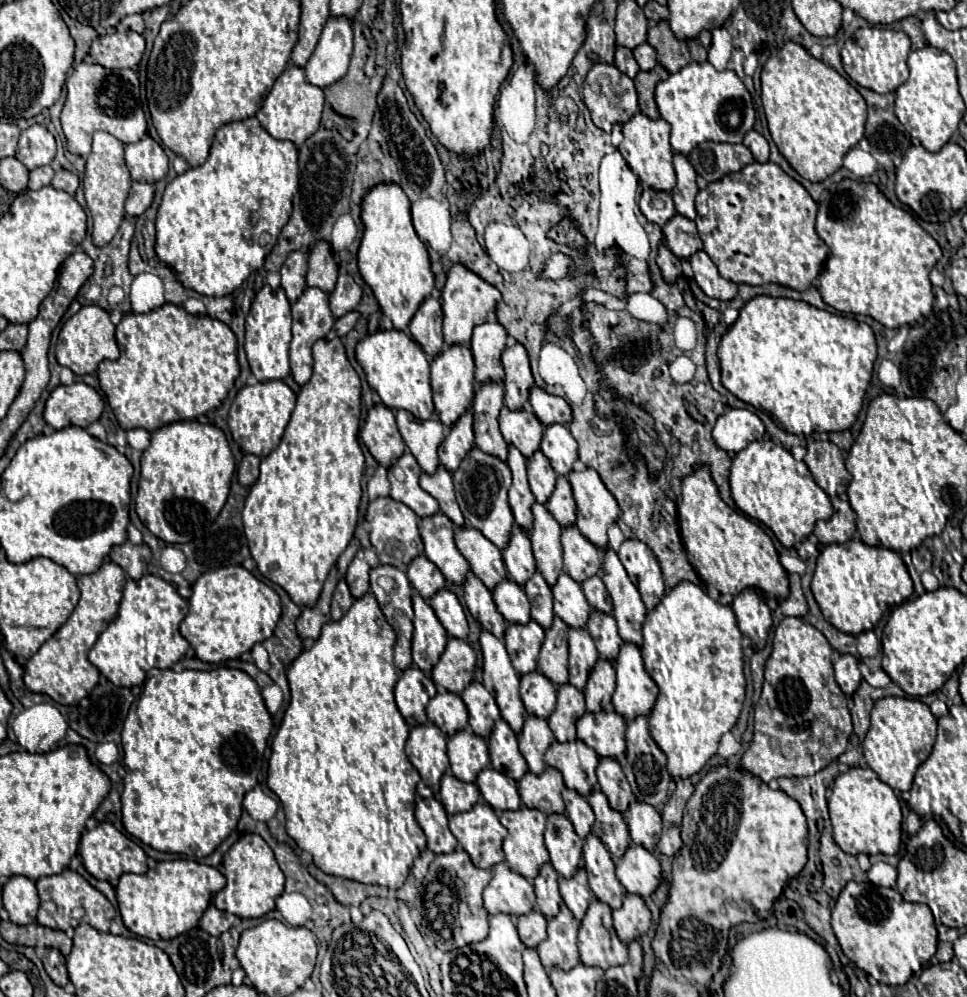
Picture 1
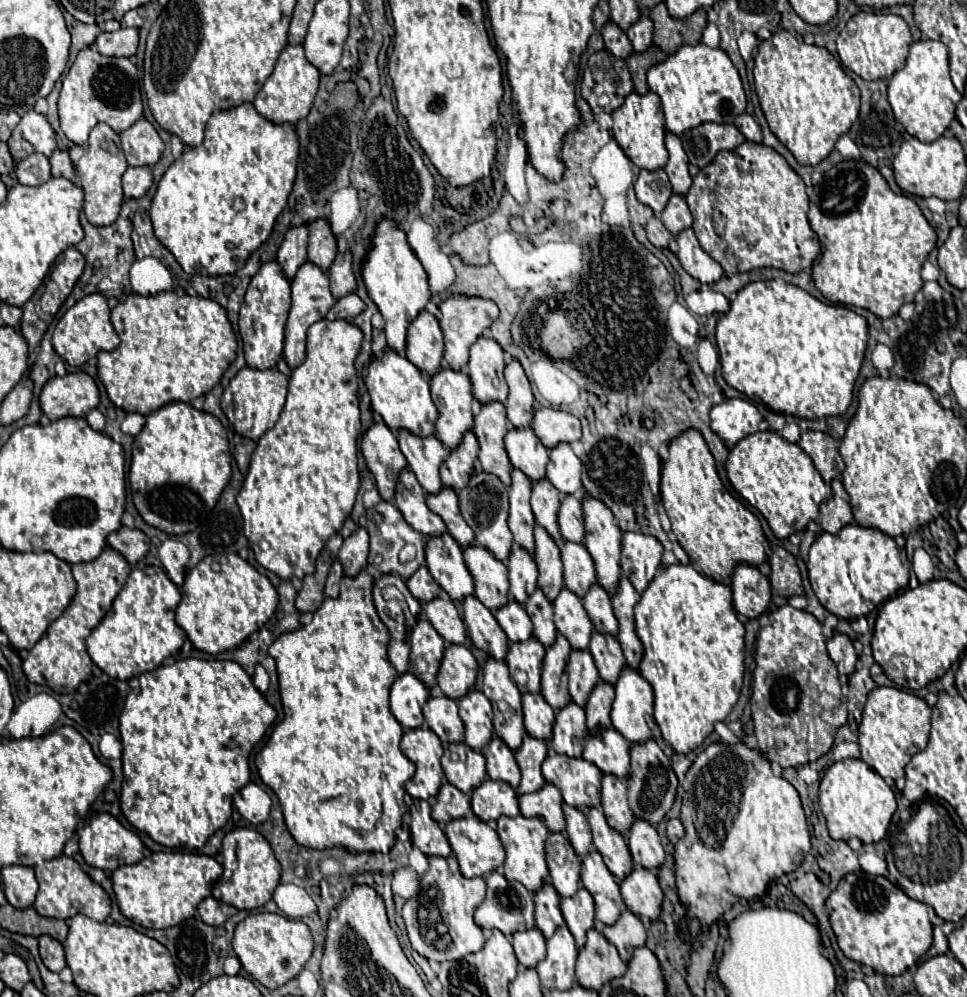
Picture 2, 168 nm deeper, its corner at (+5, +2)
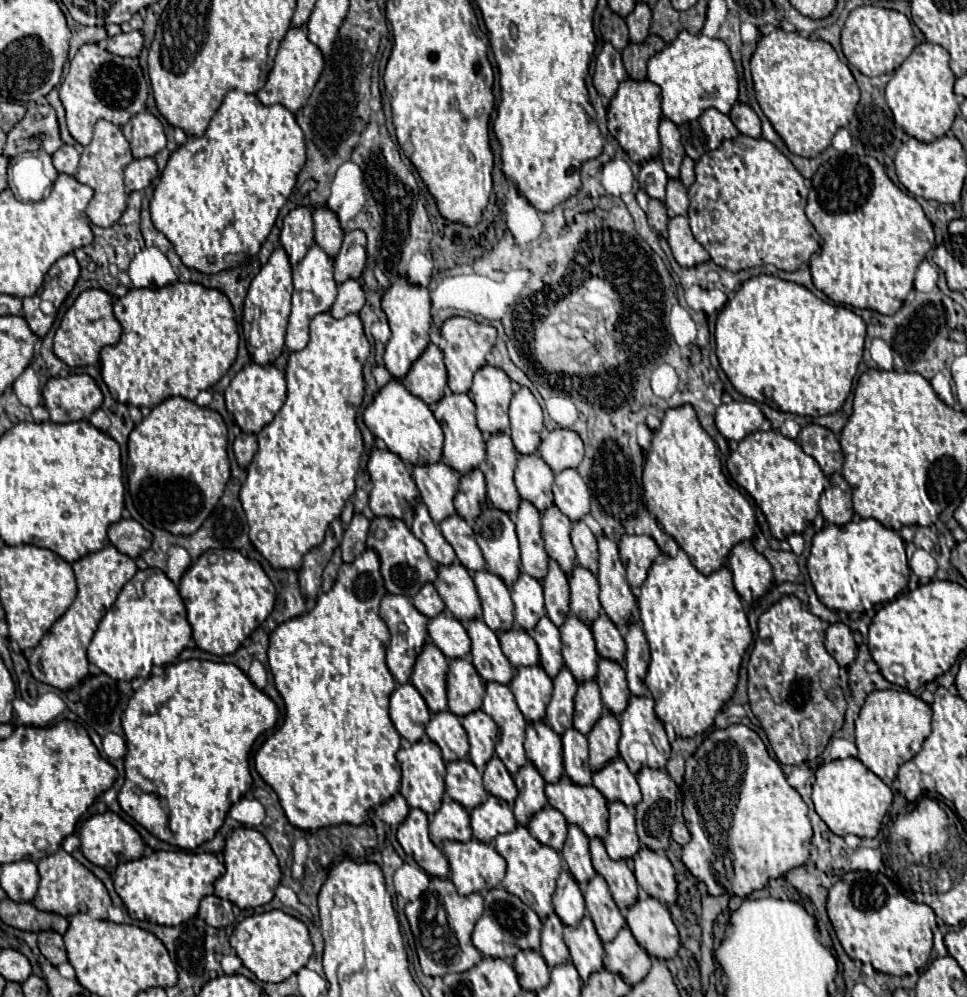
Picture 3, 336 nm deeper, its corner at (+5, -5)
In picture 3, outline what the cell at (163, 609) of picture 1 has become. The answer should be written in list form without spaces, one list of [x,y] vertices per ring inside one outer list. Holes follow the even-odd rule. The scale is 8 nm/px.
[[[147,568],[139,570],[121,590],[115,604],[107,610],[103,620],[99,622],[99,628],[87,648],[87,658],[91,664],[95,664],[101,672],[111,676],[113,680],[133,680],[133,678],[149,678],[151,670],[155,666],[171,664],[179,658],[183,648],[191,642],[191,626],[185,618],[183,600],[179,596],[179,590],[175,584],[163,574],[159,568]]]

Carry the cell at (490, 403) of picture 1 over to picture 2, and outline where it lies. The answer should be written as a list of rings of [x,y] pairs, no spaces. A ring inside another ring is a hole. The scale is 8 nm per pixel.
[[[487,403],[481,413],[475,415],[475,435],[479,439],[479,463],[485,473],[491,473],[511,485],[511,461],[507,457],[503,439],[507,435],[507,413],[501,403]]]

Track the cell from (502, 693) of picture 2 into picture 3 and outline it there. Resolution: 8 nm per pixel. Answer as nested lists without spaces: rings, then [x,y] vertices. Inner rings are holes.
[[[487,682],[481,710],[495,720],[499,728],[499,742],[495,746],[495,752],[503,760],[507,770],[515,774],[523,764],[527,764],[527,756],[523,750],[527,722],[519,712],[509,686],[499,682]]]

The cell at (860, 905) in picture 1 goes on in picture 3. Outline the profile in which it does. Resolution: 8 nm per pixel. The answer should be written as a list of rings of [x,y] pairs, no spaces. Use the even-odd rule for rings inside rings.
[[[845,874],[829,890],[827,914],[849,958],[871,964],[877,972],[889,976],[911,976],[917,974],[931,956],[933,932],[937,927],[935,913],[925,904],[911,902],[883,874]]]

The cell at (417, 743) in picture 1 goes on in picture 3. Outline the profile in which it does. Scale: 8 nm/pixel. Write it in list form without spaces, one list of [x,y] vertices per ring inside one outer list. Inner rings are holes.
[[[419,740],[411,744],[409,748],[401,748],[397,752],[397,760],[403,768],[403,780],[401,780],[401,796],[407,800],[411,808],[421,808],[425,814],[433,814],[441,806],[441,798],[445,792],[445,762],[441,758],[439,746],[431,740]]]

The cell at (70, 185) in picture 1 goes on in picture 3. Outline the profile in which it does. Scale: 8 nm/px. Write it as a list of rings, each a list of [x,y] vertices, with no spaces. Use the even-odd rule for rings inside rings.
[[[63,144],[63,146],[53,154],[53,166],[57,168],[59,174],[75,176],[77,164],[79,164],[79,152],[77,152],[73,146]]]

